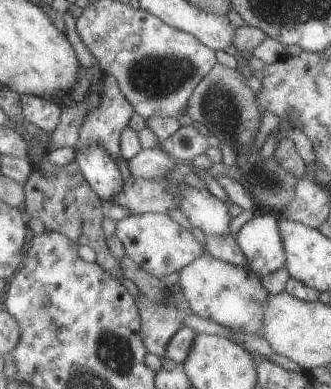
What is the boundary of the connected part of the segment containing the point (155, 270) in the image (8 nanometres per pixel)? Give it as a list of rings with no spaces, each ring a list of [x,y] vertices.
[[[132,214],[117,221],[115,233],[123,244],[127,255],[131,256],[146,272],[159,279],[173,274],[173,272],[180,272],[206,252],[201,247],[201,242],[197,240],[197,236],[193,236],[193,232],[190,230],[185,230],[169,214]]]

